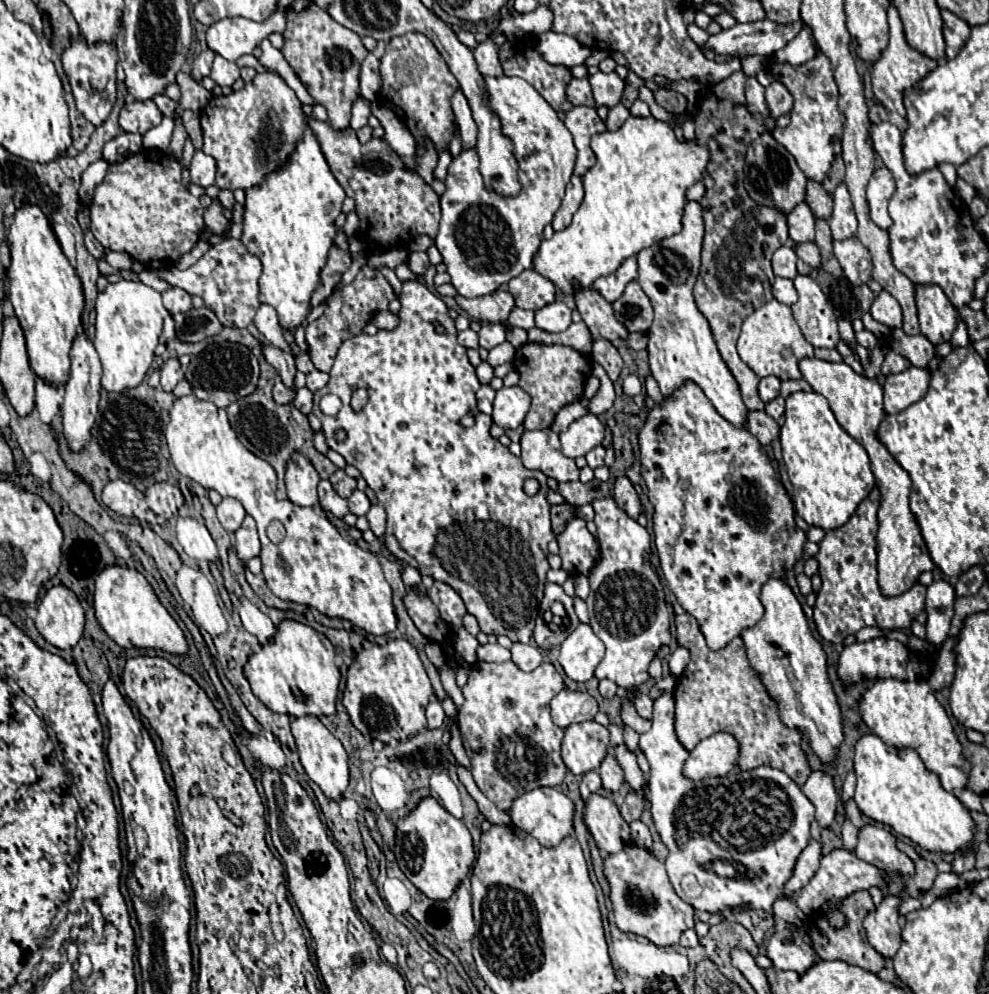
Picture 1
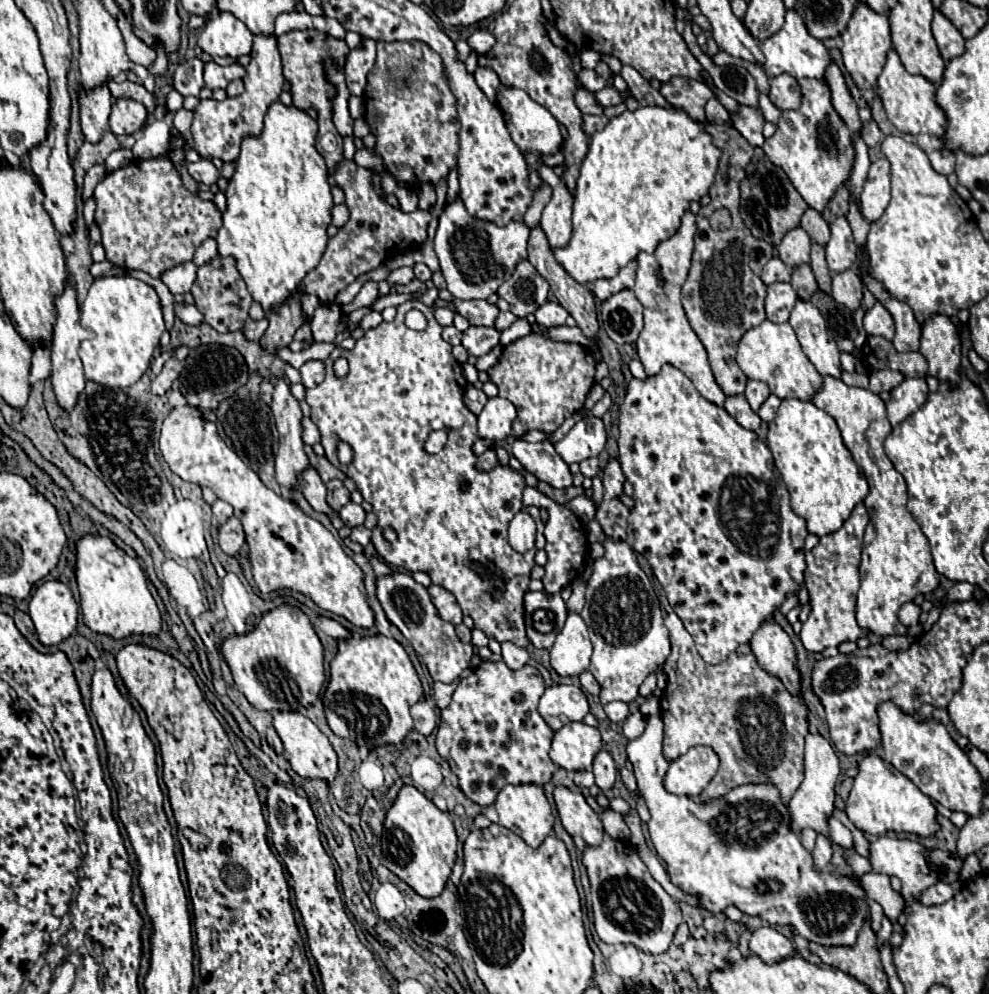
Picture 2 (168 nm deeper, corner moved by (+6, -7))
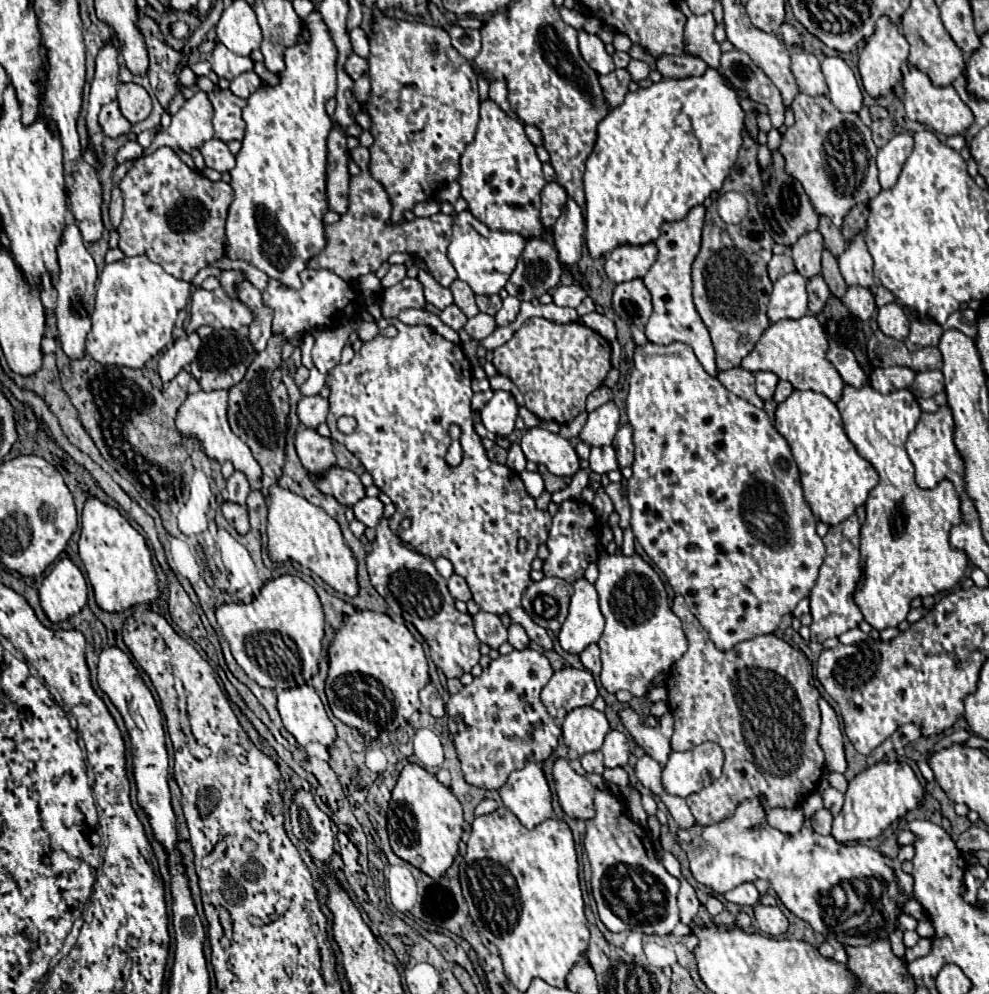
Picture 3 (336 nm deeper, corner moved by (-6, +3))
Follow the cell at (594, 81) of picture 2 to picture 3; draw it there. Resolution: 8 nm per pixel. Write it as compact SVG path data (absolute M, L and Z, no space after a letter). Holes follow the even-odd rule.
M579 29L577 33L579 33L577 37L579 37L579 49L581 49L583 59L585 59L599 75L607 75L609 71L613 71L615 65L613 65L611 55L605 51L603 41L601 41L597 35L587 33L585 29Z

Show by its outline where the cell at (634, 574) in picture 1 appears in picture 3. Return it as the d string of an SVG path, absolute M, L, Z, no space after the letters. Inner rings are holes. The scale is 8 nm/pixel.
M621 549L615 555L601 553L597 559L599 577L595 581L601 613L605 615L605 631L599 639L601 649L601 683L609 693L627 689L635 697L643 697L653 679L667 673L687 651L687 639L681 621L669 609L665 587L657 571L639 555L625 557Z

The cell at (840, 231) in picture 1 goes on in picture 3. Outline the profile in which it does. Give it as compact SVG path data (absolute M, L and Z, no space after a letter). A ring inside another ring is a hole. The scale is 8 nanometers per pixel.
M857 233L855 239L847 245L845 253L839 257L839 269L849 287L873 287L873 259L865 247L863 235Z

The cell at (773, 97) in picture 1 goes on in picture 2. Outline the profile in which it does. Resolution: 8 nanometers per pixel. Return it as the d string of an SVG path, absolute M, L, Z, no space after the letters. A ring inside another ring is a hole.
M783 73L781 77L773 77L769 87L769 99L781 111L797 109L797 105L801 105L801 91L797 89L797 79L789 77L787 73Z

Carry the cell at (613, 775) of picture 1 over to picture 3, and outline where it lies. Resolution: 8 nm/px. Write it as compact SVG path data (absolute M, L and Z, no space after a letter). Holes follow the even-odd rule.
M609 731L605 737L605 743L601 747L601 753L603 753L605 767L623 767L629 761L631 747L629 747L629 741L623 733Z

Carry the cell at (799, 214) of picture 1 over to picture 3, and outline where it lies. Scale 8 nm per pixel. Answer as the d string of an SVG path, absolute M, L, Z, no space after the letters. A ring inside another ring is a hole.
M819 231L805 233L793 247L791 257L797 273L805 279L811 279L821 273L821 253L823 253L823 237Z

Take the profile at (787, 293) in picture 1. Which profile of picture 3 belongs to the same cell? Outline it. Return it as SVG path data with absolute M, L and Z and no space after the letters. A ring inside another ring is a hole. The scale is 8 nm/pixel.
M793 271L775 281L773 293L767 303L769 325L783 319L801 319L807 315L807 291L805 279Z

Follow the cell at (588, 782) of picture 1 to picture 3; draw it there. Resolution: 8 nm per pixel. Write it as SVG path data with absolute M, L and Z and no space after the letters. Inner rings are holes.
M593 751L593 753L587 753L581 757L581 765L585 771L589 773L603 773L603 755L601 751Z

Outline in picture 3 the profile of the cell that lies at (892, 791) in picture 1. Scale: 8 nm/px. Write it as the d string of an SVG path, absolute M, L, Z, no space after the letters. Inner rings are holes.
M875 763L849 781L845 805L833 819L831 835L839 843L873 839L907 811L913 811L921 803L921 797L923 787L907 763Z

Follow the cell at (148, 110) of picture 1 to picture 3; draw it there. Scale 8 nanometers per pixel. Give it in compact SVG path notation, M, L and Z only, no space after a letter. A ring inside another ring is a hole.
M121 83L117 89L119 109L129 123L139 123L151 113L151 97L137 83Z

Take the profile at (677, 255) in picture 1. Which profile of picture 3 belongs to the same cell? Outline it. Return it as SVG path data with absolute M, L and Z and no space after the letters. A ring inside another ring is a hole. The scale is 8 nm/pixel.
M697 205L687 213L685 219L661 225L661 235L655 241L655 245L659 249L657 261L653 263L649 273L643 277L643 283L653 297L653 313L645 325L645 335L649 341L659 343L659 345L669 345L673 341L691 345L699 363L703 365L703 369L711 377L715 377L717 375L715 349L713 349L709 331L705 329L699 313L695 311L693 297L691 297L691 265L701 247L703 219L705 219L705 207Z

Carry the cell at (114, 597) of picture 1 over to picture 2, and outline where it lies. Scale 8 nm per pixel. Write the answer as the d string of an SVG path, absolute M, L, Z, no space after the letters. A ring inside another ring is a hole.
M85 535L77 541L77 585L85 625L101 635L125 639L131 635L159 635L161 613L147 589L147 577L139 563L107 537Z

